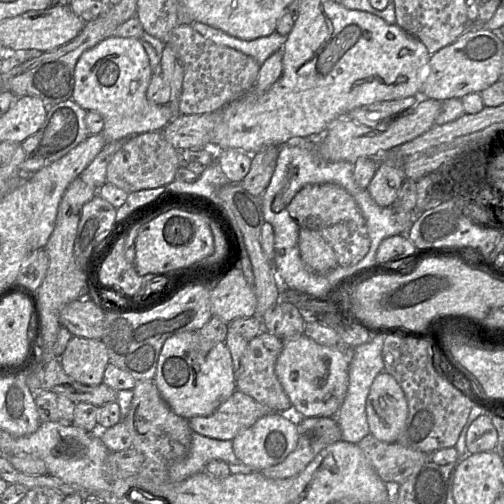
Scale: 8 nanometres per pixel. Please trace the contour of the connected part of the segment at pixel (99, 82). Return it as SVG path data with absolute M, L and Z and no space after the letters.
M109 37L84 52L75 67L74 89L71 99L86 111L94 111L102 116L104 128L101 134L107 144L145 132L162 131L174 118L174 111L168 105L154 104L146 97L153 73L141 40Z

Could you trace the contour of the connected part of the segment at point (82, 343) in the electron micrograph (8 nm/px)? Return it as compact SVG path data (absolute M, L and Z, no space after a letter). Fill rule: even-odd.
M72 336L60 357L64 372L75 381L96 386L103 383L109 362L108 350L102 339Z

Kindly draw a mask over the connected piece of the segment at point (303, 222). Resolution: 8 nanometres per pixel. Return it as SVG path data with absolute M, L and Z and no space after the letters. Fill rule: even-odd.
M308 184L288 205L290 216L300 227L318 232L335 252L338 265L349 267L364 258L370 247L366 221L352 195L344 188L331 184Z

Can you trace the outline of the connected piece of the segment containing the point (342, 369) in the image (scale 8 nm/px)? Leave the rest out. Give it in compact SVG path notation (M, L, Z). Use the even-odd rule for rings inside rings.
M304 334L281 338L282 350L275 363L275 374L299 418L335 416L343 403L349 381L345 352L320 345Z

